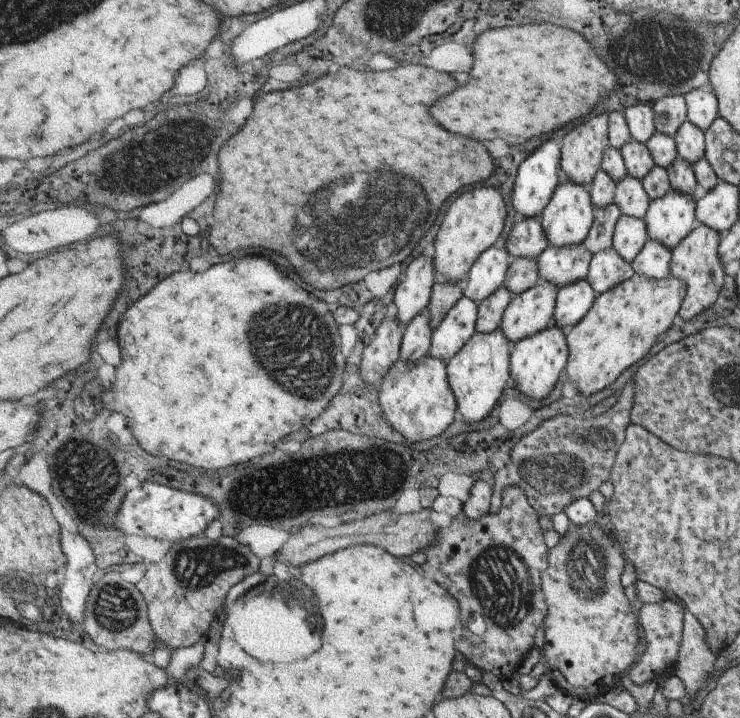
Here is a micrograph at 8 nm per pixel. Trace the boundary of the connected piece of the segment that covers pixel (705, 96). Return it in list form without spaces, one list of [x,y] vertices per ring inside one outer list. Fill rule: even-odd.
[[[710,83],[702,88],[696,88],[685,96],[687,106],[687,121],[700,128],[702,132],[719,117],[718,101]]]

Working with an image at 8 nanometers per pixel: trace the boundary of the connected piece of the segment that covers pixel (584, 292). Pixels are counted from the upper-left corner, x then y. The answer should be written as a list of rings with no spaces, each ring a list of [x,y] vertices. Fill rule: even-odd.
[[[589,280],[561,288],[555,314],[556,324],[568,331],[584,322],[595,304],[595,297],[595,290],[592,290]]]

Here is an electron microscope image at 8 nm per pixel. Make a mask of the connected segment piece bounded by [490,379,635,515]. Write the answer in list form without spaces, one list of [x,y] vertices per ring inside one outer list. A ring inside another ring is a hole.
[[[634,379],[628,380],[620,391],[620,399],[598,418],[576,417],[568,413],[544,421],[544,426],[540,424],[540,430],[532,432],[516,446],[512,464],[498,472],[490,513],[498,514],[504,508],[504,492],[510,486],[524,487],[532,504],[544,515],[566,513],[576,500],[600,492],[600,485],[611,478],[620,446],[627,437],[626,428],[632,424],[634,390]]]

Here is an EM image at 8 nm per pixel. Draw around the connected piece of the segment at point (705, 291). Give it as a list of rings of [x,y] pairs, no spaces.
[[[697,223],[695,229],[671,252],[670,275],[684,280],[686,284],[686,294],[679,310],[679,315],[685,322],[709,309],[724,286],[724,264],[718,256],[720,239],[720,232]]]

